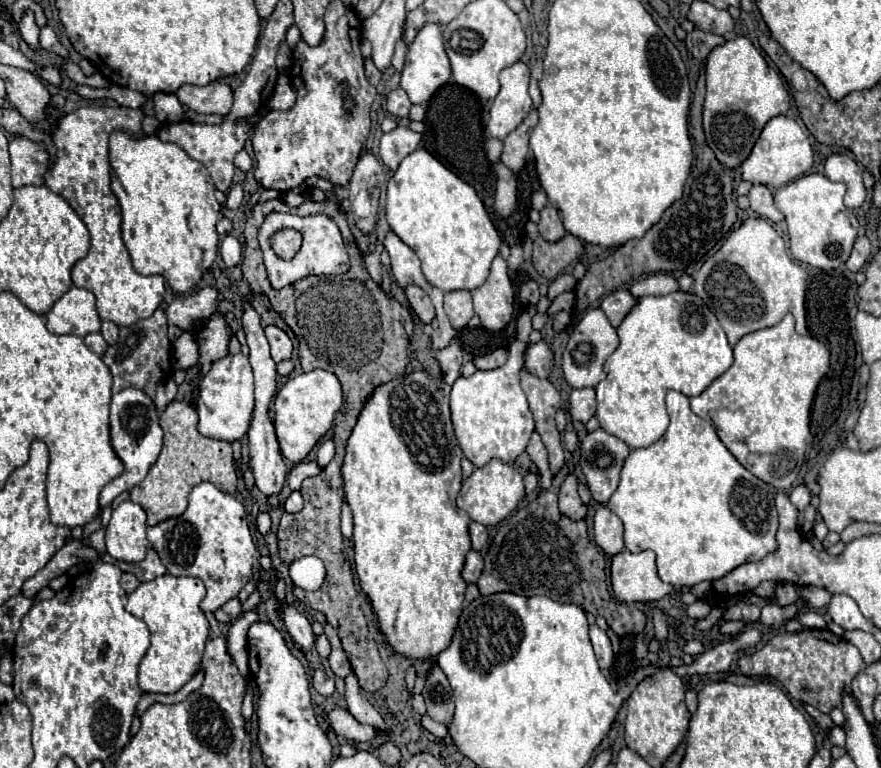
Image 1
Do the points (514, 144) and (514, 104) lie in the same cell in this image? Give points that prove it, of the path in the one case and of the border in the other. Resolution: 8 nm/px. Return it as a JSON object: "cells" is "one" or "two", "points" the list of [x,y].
{"cells":"two","points":[[503,141],[527,118],[532,109]]}

